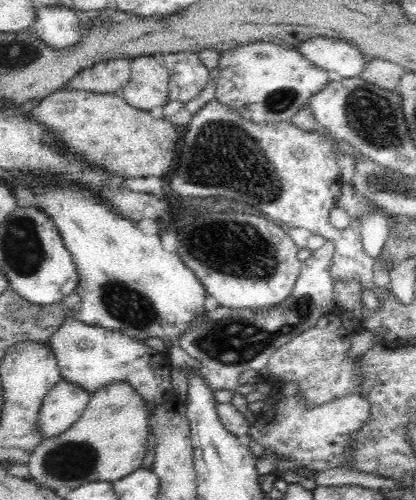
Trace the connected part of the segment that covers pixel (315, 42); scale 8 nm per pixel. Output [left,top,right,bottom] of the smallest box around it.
[298,37,366,78]

